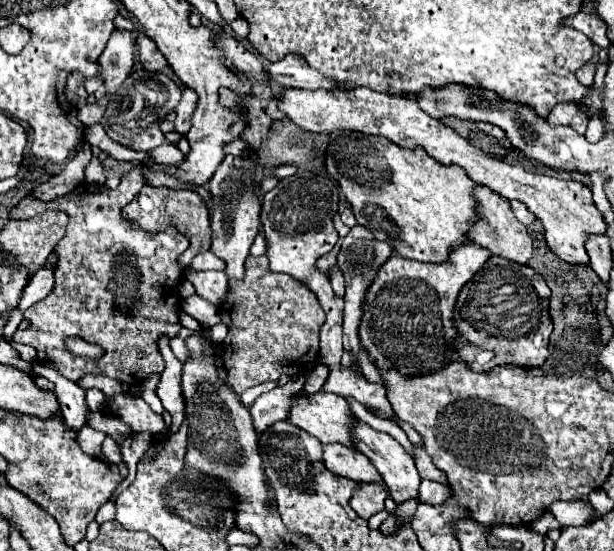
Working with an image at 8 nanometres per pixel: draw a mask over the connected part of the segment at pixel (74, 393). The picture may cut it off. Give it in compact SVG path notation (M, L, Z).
M32 362L32 368L34 368L34 374L36 376L42 376L42 378L48 378L50 382L54 382L56 390L54 394L58 396L58 402L62 406L62 416L64 416L65 424L72 430L79 431L84 424L86 424L86 418L88 418L88 406L86 406L86 392L76 386L72 380L60 376L54 368L46 368L38 362Z

